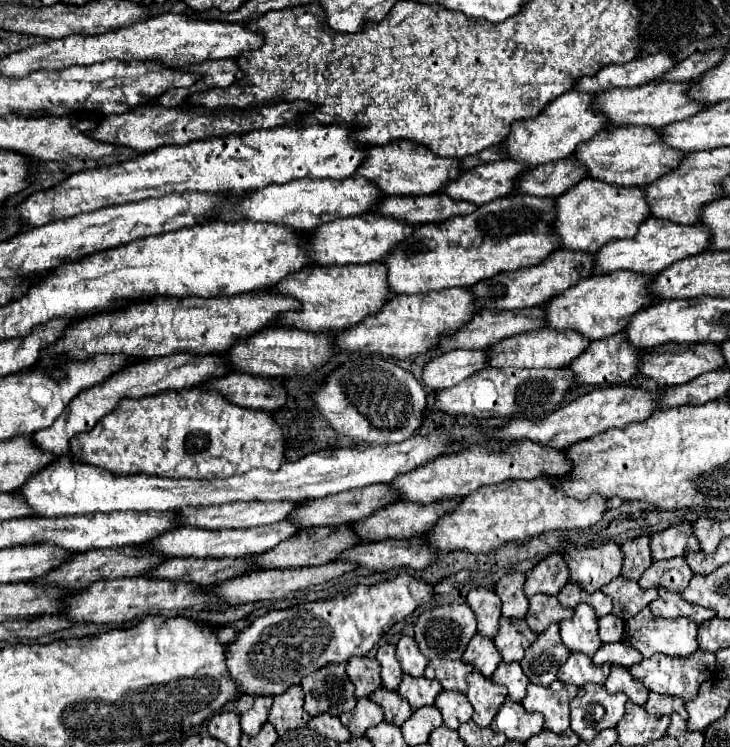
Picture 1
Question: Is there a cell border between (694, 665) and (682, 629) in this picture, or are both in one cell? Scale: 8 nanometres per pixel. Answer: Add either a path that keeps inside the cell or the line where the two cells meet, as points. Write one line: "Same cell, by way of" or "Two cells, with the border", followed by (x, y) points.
Two cells, with the border (645, 658), (650, 658), (656, 653), (663, 653), (672, 657), (689, 657), (699, 648)

